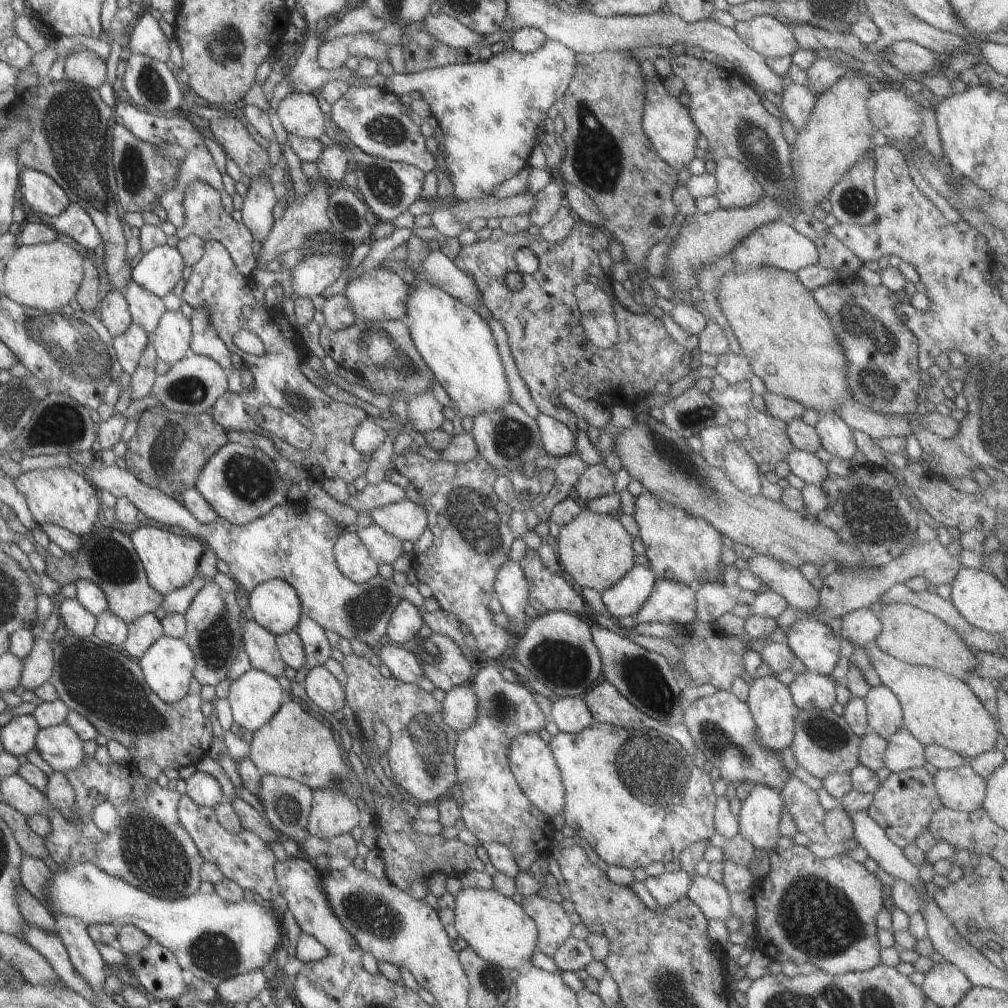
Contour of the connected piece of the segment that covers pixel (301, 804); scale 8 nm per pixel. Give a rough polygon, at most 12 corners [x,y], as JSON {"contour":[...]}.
{"contour":[[263,774],[256,797],[265,819],[303,850],[313,791]]}

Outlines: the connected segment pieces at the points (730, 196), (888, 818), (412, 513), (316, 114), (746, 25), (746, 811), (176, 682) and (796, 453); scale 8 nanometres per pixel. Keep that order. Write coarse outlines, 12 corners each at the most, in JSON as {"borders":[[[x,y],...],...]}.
{"borders":[[[731,157],[716,161],[719,208],[748,207],[761,185]],[[921,766],[889,773],[865,811],[902,849],[941,806]],[[403,498],[367,513],[407,547],[427,528],[424,507]],[[311,93],[275,110],[288,135],[318,140],[325,116]],[[769,15],[736,21],[732,29],[766,59],[800,48],[793,33]],[[750,786],[736,816],[739,836],[770,851],[780,837],[779,791]],[[161,635],[136,661],[147,686],[172,703],[187,694],[196,656]],[[791,449],[784,458],[791,474],[821,486],[826,466],[813,453]]]}

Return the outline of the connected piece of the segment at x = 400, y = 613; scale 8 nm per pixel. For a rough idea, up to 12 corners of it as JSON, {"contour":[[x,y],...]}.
{"contour":[[401,598],[390,614],[385,640],[397,645],[418,637],[421,614]]}

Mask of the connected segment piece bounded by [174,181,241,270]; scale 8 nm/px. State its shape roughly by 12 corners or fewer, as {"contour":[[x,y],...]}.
{"contour":[[191,181],[184,223],[174,233],[216,240],[241,268],[241,224],[220,205],[218,190]]}

